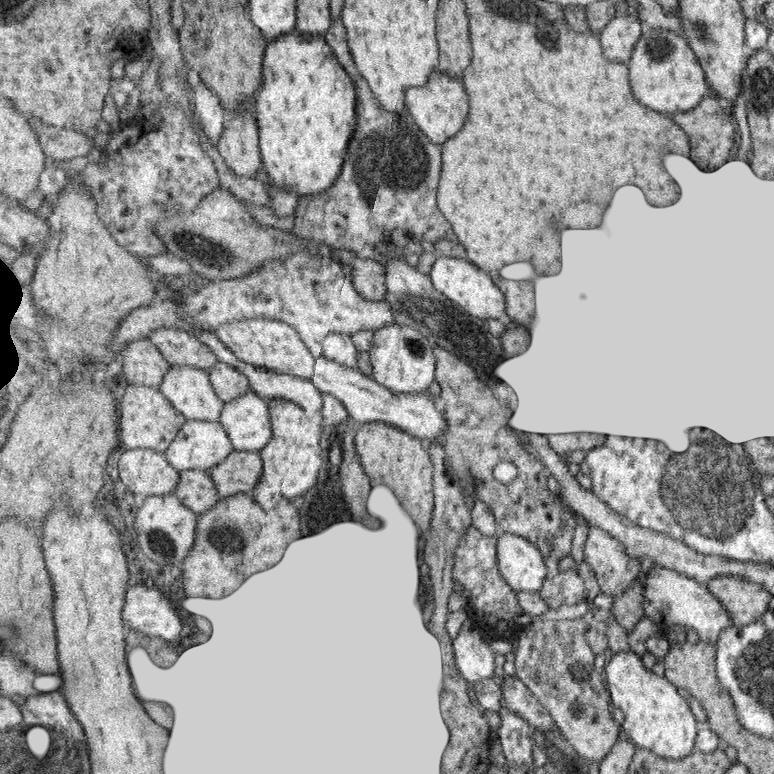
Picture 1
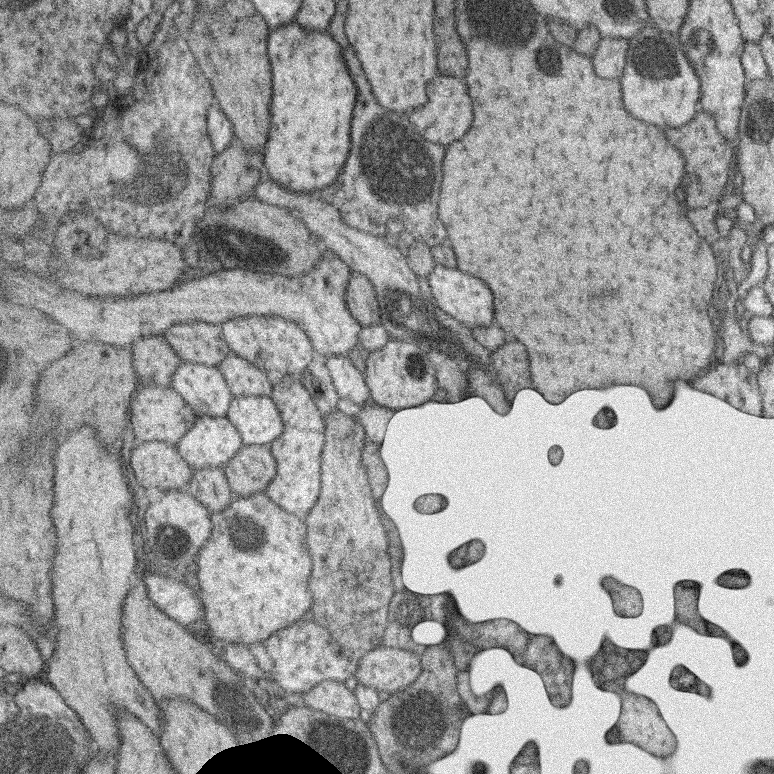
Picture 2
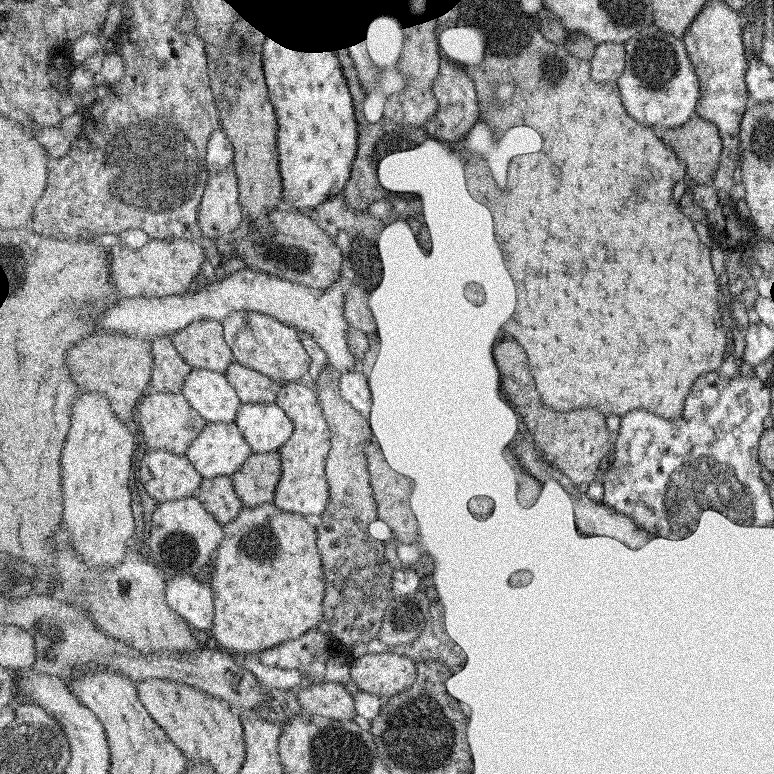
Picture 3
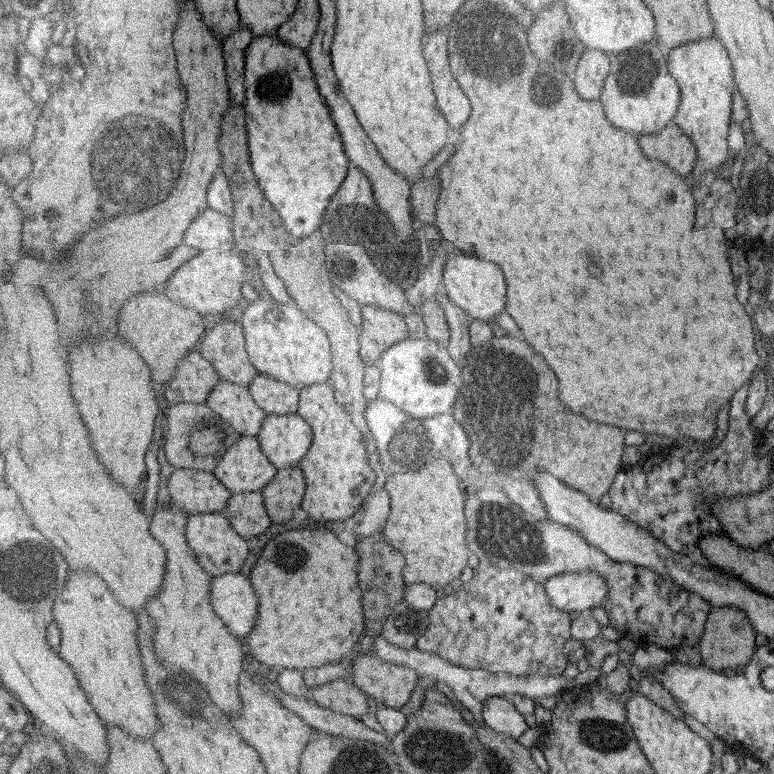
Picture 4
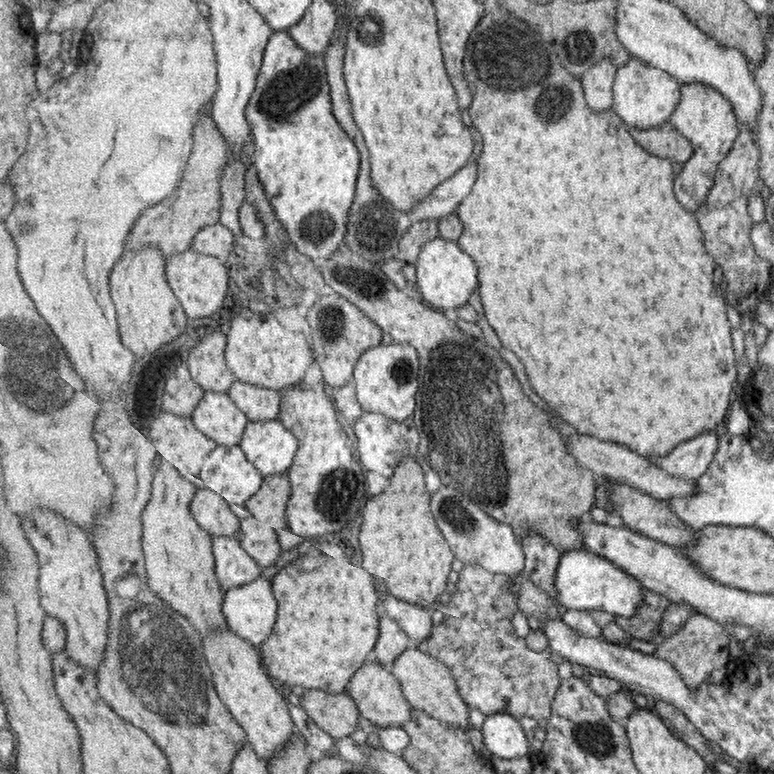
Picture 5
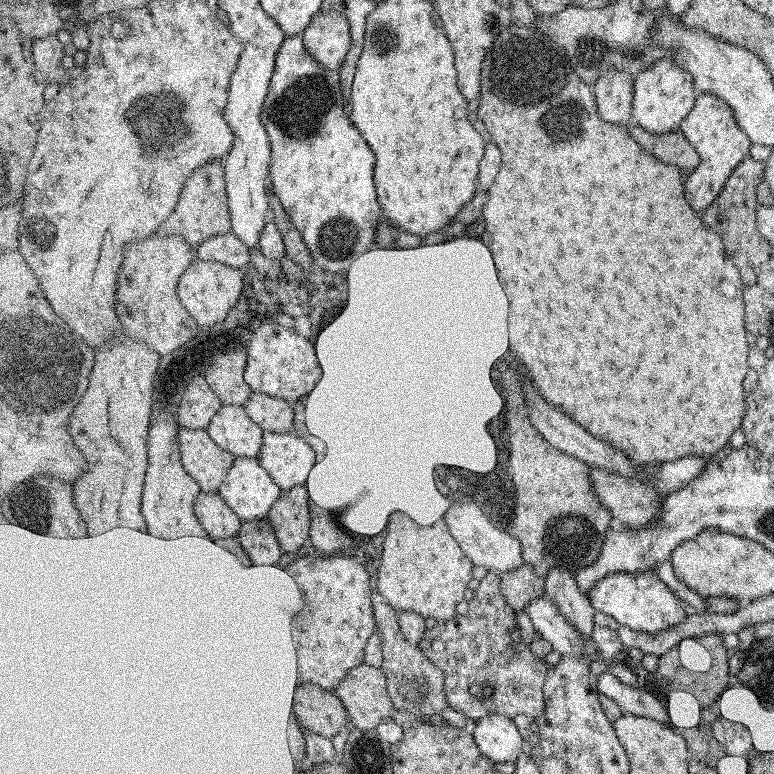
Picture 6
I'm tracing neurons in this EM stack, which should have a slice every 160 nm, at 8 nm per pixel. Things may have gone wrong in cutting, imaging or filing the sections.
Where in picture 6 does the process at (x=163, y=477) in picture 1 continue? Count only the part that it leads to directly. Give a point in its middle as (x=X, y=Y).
(x=218, y=518)

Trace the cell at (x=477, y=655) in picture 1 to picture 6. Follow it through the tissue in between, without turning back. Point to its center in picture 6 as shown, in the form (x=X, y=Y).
(x=498, y=736)

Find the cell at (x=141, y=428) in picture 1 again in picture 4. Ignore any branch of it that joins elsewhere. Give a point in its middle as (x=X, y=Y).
(x=197, y=437)

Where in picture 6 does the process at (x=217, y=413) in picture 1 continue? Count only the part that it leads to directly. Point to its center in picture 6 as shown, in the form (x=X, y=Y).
(x=232, y=427)

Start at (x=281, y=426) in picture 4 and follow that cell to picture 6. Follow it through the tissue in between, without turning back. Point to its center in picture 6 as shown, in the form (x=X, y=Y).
(x=290, y=460)

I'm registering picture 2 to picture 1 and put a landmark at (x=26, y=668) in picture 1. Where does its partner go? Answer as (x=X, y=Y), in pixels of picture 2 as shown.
(x=30, y=655)

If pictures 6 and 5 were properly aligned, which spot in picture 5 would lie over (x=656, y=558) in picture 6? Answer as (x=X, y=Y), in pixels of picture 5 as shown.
(x=646, y=552)

